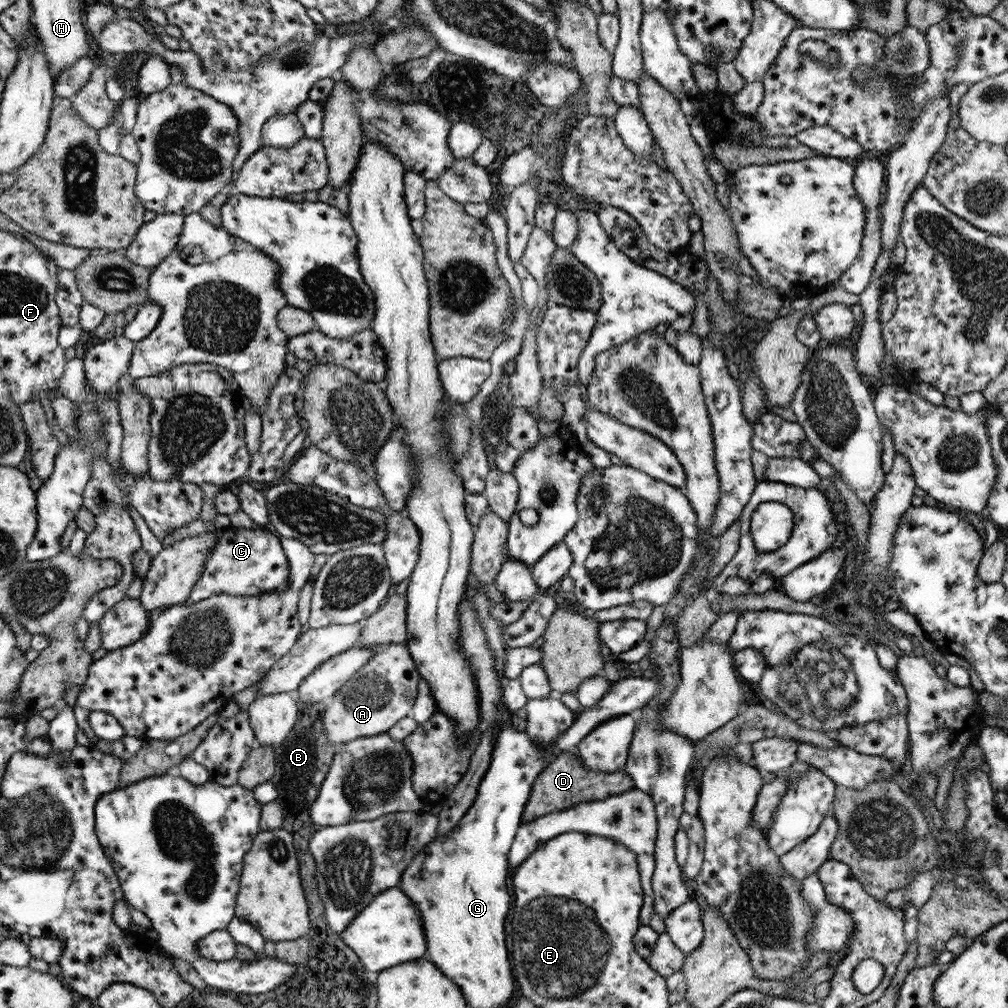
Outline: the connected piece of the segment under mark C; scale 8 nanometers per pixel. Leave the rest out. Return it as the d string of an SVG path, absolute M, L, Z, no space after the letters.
M229 526L221 529L213 549L207 554L204 570L192 587L188 602L197 603L222 593L256 596L265 592L282 592L290 580L290 564L284 556L281 539L264 529L244 530Z

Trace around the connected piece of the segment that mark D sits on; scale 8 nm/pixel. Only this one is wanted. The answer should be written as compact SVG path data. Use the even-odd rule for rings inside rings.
M576 751L561 752L547 765L533 782L530 798L522 813L522 823L536 820L545 814L566 810L582 802L604 800L606 797L618 795L625 790L632 789L633 780L624 770L616 772L598 772L589 770L579 759Z

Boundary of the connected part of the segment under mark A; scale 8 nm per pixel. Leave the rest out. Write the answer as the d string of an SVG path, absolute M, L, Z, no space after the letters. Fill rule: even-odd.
M390 643L378 649L370 662L353 674L331 699L332 704L324 714L324 728L328 726L329 743L336 748L357 738L387 733L399 720L410 716L421 677L406 645Z

